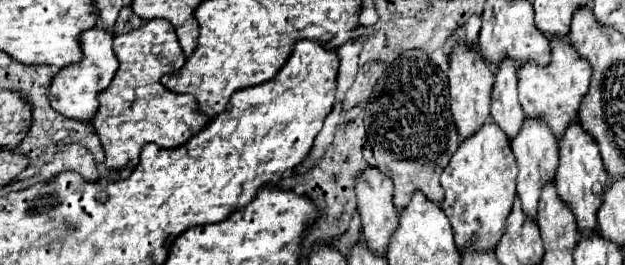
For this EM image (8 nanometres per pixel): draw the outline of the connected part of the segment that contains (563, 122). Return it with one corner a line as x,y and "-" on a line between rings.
550,39
552,45
552,63
548,67
538,67
534,63
522,65
518,69
518,91
520,91
520,103
526,113
526,117
536,117
546,121
552,135
560,139
568,125
578,119
578,109
584,93
588,93
590,87
590,73
588,61
580,61
576,57
576,49
566,39

